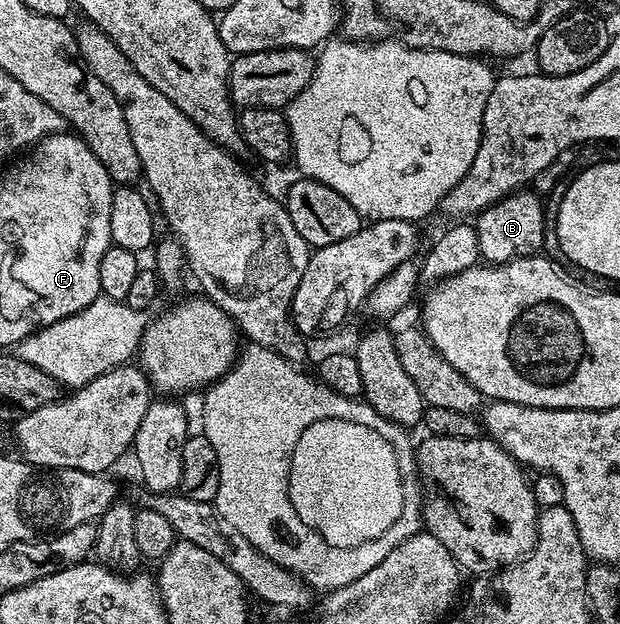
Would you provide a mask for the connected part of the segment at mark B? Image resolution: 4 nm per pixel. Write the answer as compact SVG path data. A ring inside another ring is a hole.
M518 190L504 196L499 202L495 202L490 208L485 208L476 217L475 227L479 238L479 250L481 260L489 264L506 264L508 260L518 260L524 256L536 256L545 247L545 208L542 197L532 190Z

